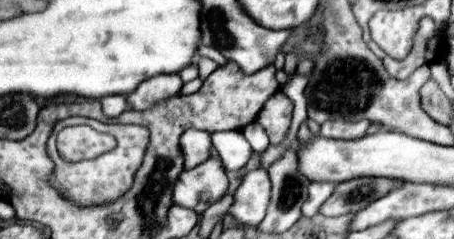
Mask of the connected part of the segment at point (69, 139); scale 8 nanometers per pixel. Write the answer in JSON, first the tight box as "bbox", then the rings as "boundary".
{"bbox":[58,127,116,163],"boundary":[[[66,127],[58,133],[58,153],[68,163],[94,159],[116,147],[116,139],[106,133],[98,133],[92,127]]]}

